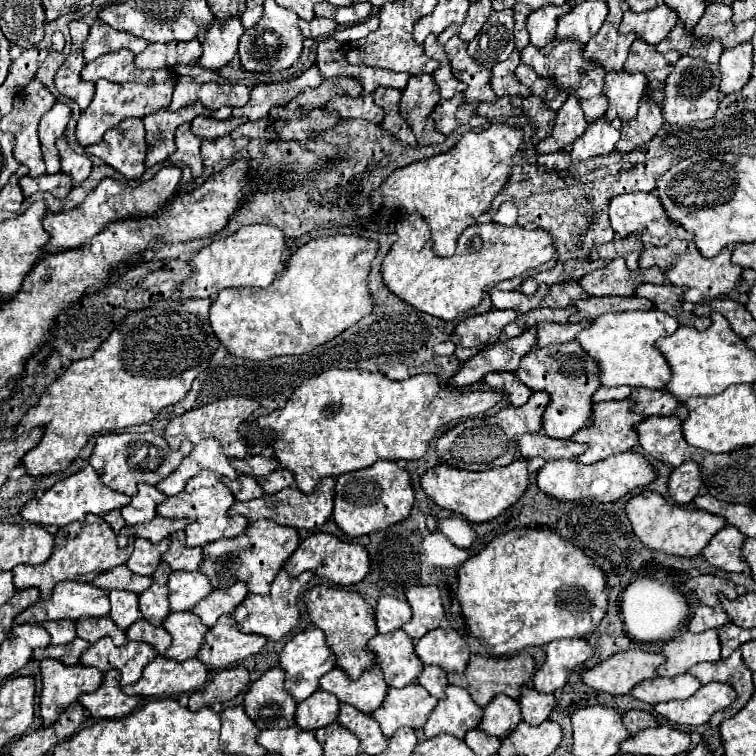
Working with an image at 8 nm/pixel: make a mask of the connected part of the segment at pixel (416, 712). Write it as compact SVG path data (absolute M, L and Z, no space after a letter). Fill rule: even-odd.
M418 683L402 689L390 687L384 703L372 713L372 717L380 723L382 733L386 737L392 737L400 727L424 727L436 703L438 701L428 695L428 691L424 691L424 687Z

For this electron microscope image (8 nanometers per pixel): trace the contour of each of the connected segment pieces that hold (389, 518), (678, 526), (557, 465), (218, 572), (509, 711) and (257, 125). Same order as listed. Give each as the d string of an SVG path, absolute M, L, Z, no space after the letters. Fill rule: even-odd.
M376 461L368 469L344 473L336 479L332 517L338 523L338 527L350 537L368 535L392 527L408 519L412 507L414 507L414 489L410 473L398 467L396 461Z
M642 491L634 495L626 503L626 513L632 523L636 537L650 549L680 555L680 557L696 557L710 543L710 539L726 527L726 519L720 515L712 515L702 509L686 509L654 491Z
M626 451L620 455L614 455L612 459L604 459L600 463L584 465L576 459L566 461L548 461L540 473L538 473L538 487L542 493L560 499L560 501L582 501L582 499L594 499L600 503L612 503L624 497L626 493L634 493L638 489L644 489L652 481L658 479L656 469L650 465L650 461L634 451Z
M266 519L260 523L250 523L244 535L236 539L218 539L204 547L204 567L200 569L204 575L212 579L214 589L226 589L236 581L244 581L250 593L268 593L274 577L284 567L286 559L296 551L300 545L298 531L292 527L284 527Z
M498 695L498 699L492 701L484 709L484 719L480 723L480 729L490 735L496 735L498 739L504 739L506 735L510 735L516 729L520 721L522 721L520 703L512 697Z
M254 121L254 123L244 123L230 133L230 137L242 137L242 135L256 137L256 139L266 139L268 131L266 131L266 125L262 121Z

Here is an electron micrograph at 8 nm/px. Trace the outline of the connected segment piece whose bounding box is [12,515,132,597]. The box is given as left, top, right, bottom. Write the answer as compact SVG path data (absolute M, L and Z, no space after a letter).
M88 515L84 521L74 521L70 525L64 525L56 535L54 535L54 553L52 557L42 563L42 565L20 565L14 571L14 583L18 589L30 589L38 587L42 591L42 597L50 597L54 587L60 581L74 579L74 581L92 581L104 571L110 571L118 565L124 565L128 557L132 555L132 543L126 547L120 547L116 541L116 533L104 517L100 515Z

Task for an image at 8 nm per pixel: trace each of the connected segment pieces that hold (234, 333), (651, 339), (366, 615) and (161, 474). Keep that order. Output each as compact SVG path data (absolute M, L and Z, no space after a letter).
M334 235L312 239L290 255L286 267L276 275L270 287L264 289L224 289L210 305L210 325L216 339L226 351L240 359L266 361L278 355L302 355L314 347L334 339L344 329L358 323L368 311L372 311L372 299L368 293L368 271L376 257L378 243L356 235Z
M658 309L650 311L626 311L620 315L604 315L600 319L594 319L594 323L580 331L576 339L600 363L600 381L604 387L652 387L662 389L672 379L672 369L668 367L668 361L656 347L656 341L660 337L668 337L678 329L678 321Z
M316 585L304 593L304 603L308 607L308 613L314 625L326 633L328 645L332 647L336 655L336 665L340 669L344 669L352 679L358 679L366 667L376 663L376 655L368 651L368 641L378 633L376 611L372 605L364 601L360 593L348 591L342 587Z
M108 433L96 437L96 447L92 451L90 465L100 473L104 485L132 497L138 491L138 483L158 485L182 463L186 455L186 447L178 451L172 449L160 433Z

